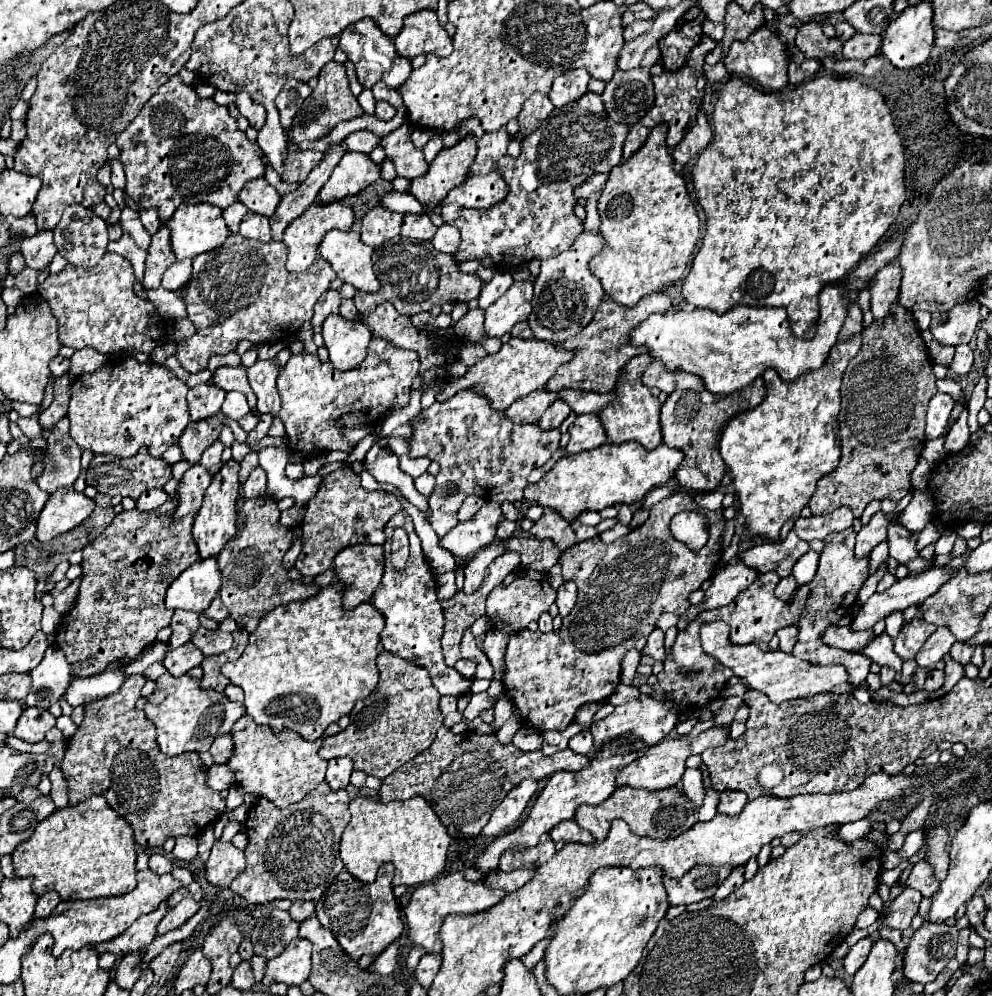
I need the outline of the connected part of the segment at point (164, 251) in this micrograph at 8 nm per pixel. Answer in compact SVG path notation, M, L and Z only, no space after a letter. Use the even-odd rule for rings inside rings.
M162 225L154 235L152 243L148 247L148 257L146 257L146 271L142 285L144 289L158 289L162 273L176 261L172 249L170 249L170 231Z

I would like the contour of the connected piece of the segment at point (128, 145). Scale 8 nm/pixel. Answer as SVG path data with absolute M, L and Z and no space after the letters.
M174 75L154 97L150 97L130 127L116 137L116 145L122 151L120 163L126 171L126 193L142 207L158 207L162 223L178 209L180 203L186 201L186 195L188 203L210 203L226 209L238 199L240 189L250 179L264 175L262 151L256 143L246 139L244 131L238 129L238 123L228 109L216 105L212 99L200 99L196 91L182 83L178 75Z

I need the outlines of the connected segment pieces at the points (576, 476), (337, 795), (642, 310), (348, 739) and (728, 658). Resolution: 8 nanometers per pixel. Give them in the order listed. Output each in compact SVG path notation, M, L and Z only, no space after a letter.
M604 443L594 451L582 451L580 455L564 455L558 463L538 481L526 485L524 499L558 511L568 523L574 523L584 511L602 511L612 505L640 503L654 487L666 485L678 465L682 463L682 451L668 445L660 445L654 451L644 449L640 443Z
M326 783L318 785L314 791L310 791L302 801L278 809L272 801L266 797L258 797L258 803L254 803L248 811L248 819L244 823L246 835L248 835L248 847L246 847L246 859L248 867L246 871L234 879L234 885L230 887L234 893L238 893L248 903L266 905L276 899L302 899L302 901L320 901L324 891L330 887L330 883L338 877L338 873L344 869L344 863L338 855L338 843L344 827L350 821L350 797L346 791L330 791Z
M662 291L644 295L630 309L624 307L624 305L618 305L616 301L606 297L602 301L602 305L598 307L598 311L594 313L594 319L590 321L590 325L586 325L586 329L582 329L576 337L566 339L562 343L562 349L574 351L574 359L568 361L566 365L558 367L558 373L546 383L544 389L546 391L574 389L574 391L592 391L592 393L608 393L608 391L612 391L620 369L634 355L642 353L642 349L634 349L634 345L626 345L626 333L630 333L630 329L634 329L634 325L638 325L640 321L644 321L652 313L664 313L668 309L672 309L672 299L666 293L662 293Z
M386 651L378 655L378 671L380 681L376 689L364 701L356 703L350 713L350 725L344 731L324 737L318 755L324 761L348 755L354 761L354 769L386 779L406 761L426 751L442 727L444 717L440 713L440 693L434 689L426 671Z
M714 621L714 623L702 625L700 639L702 639L702 649L710 657L714 657L724 667L732 669L734 677L746 679L750 689L756 689L756 691L762 691L764 695L768 695L768 699L772 703L782 703L782 701L790 701L790 699L804 699L804 697L812 697L818 693L828 693L834 685L846 683L846 677L848 677L848 673L846 673L846 669L842 669L842 665L828 665L828 667L806 665L806 661L798 661L792 653L784 653L784 651L762 653L762 649L758 645L734 645L730 641L730 625L726 625L724 621Z

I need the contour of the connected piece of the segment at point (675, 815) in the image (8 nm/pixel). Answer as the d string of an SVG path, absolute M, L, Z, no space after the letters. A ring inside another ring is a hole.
M618 787L616 793L606 799L604 803L592 807L592 805L582 805L574 821L590 831L596 841L604 841L610 829L610 823L614 819L624 819L630 825L630 831L636 833L638 837L652 837L652 839L674 839L688 831L696 821L696 807L694 803L678 789L678 787L668 787L660 791L648 791L648 789L634 789L634 787Z

